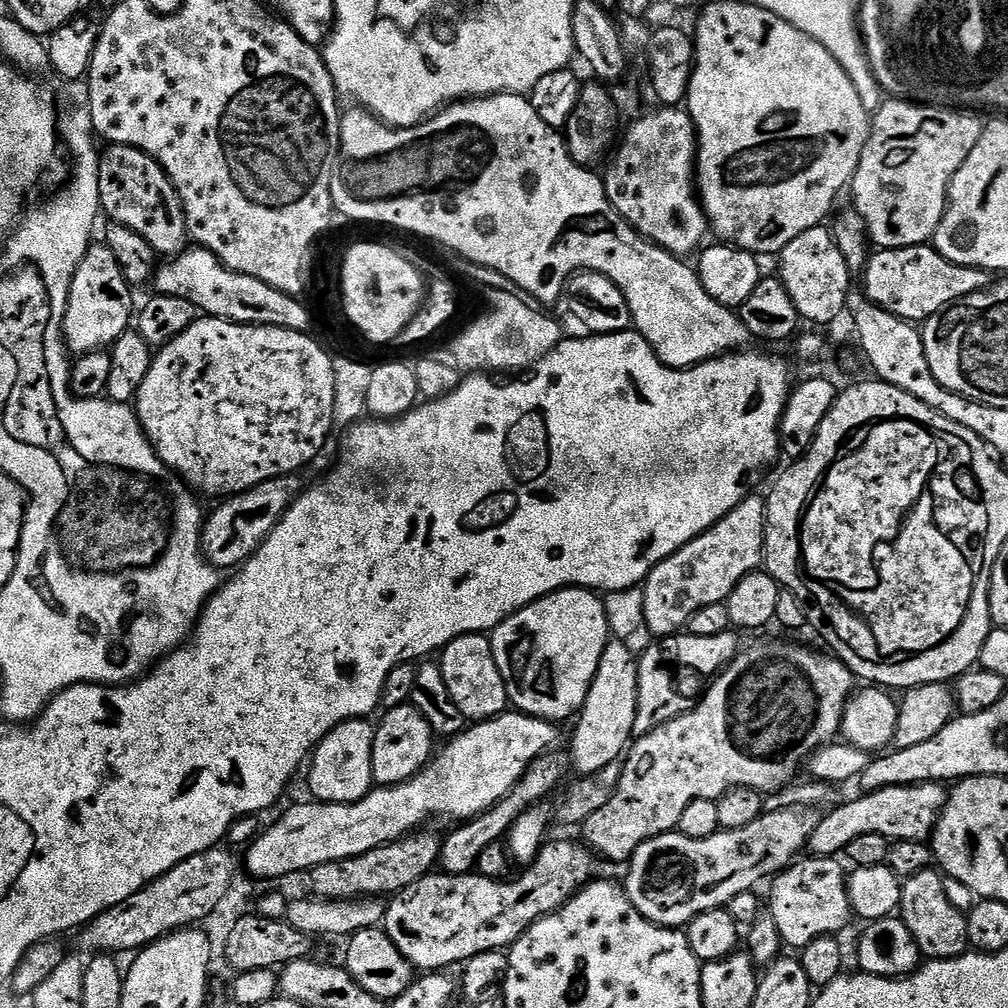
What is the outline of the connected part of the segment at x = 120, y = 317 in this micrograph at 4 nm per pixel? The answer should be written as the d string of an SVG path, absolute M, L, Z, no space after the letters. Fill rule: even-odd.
M93 243L74 274L64 315L64 347L73 357L111 349L119 336L129 331L134 320L132 292L107 243Z

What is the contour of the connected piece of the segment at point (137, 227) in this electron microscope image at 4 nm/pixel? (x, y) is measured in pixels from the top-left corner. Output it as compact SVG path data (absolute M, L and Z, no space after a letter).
M111 144L105 149L99 164L99 200L105 217L134 230L159 255L176 255L185 247L188 235L181 200L169 176L155 157L136 147Z

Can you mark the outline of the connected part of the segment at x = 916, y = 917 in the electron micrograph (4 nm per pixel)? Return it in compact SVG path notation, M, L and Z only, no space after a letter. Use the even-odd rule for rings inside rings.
M929 866L900 885L899 919L914 934L921 957L928 960L949 960L959 958L969 951L968 918L954 908L943 890L944 876L935 867Z

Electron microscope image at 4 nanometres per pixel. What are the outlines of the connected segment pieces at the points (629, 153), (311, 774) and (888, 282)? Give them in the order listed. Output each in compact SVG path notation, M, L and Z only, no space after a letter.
M656 106L653 112L638 117L625 132L624 130L625 128L622 132L624 141L621 142L612 165L602 172L606 198L612 203L617 214L640 236L651 240L659 248L665 248L674 256L688 258L688 255L692 251L695 253L708 240L707 236L710 236L710 225L698 195L696 123L683 107Z
M367 719L342 722L317 744L307 768L308 788L319 803L353 804L372 791L372 746L376 730L368 723Z
M928 244L873 251L862 269L862 275L862 291L868 300L909 322L923 322L939 316L948 305L981 292L990 283L989 273L974 266L958 266Z

